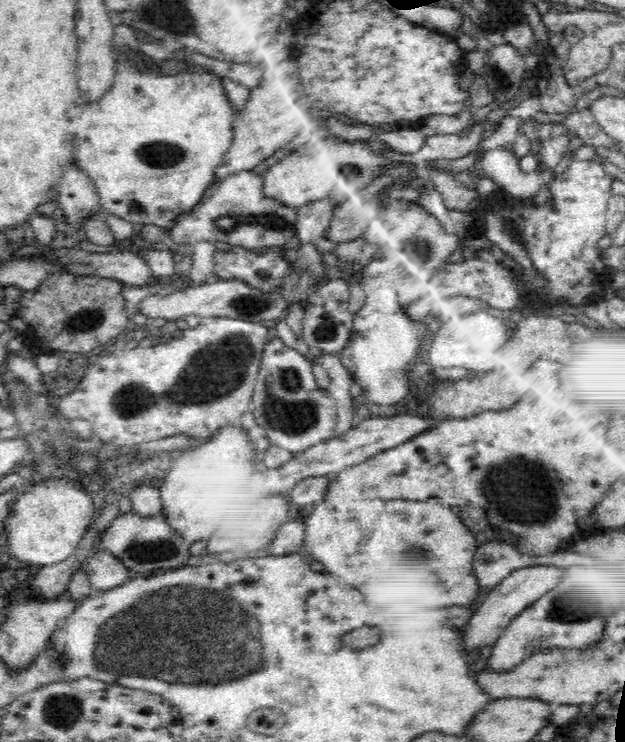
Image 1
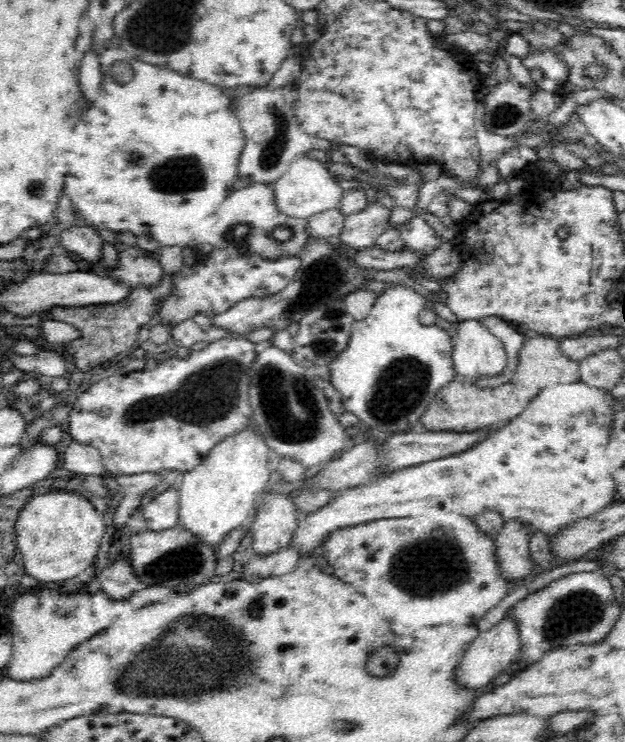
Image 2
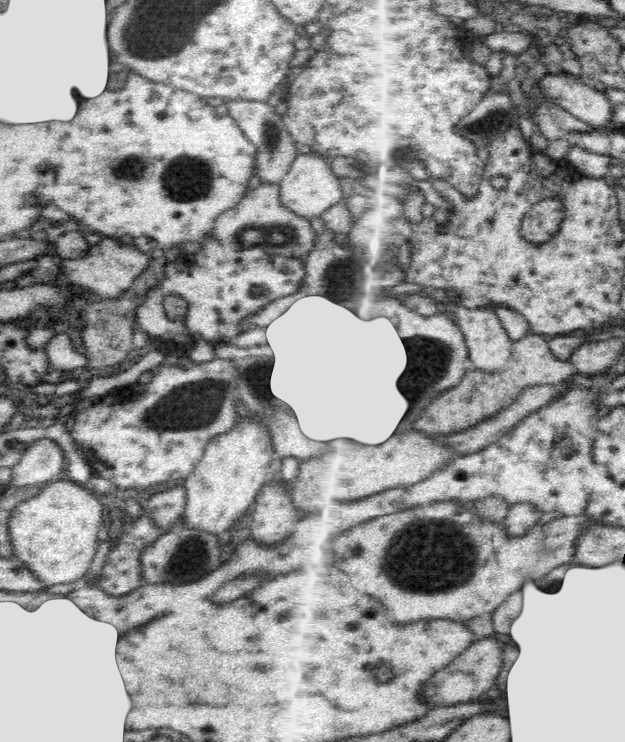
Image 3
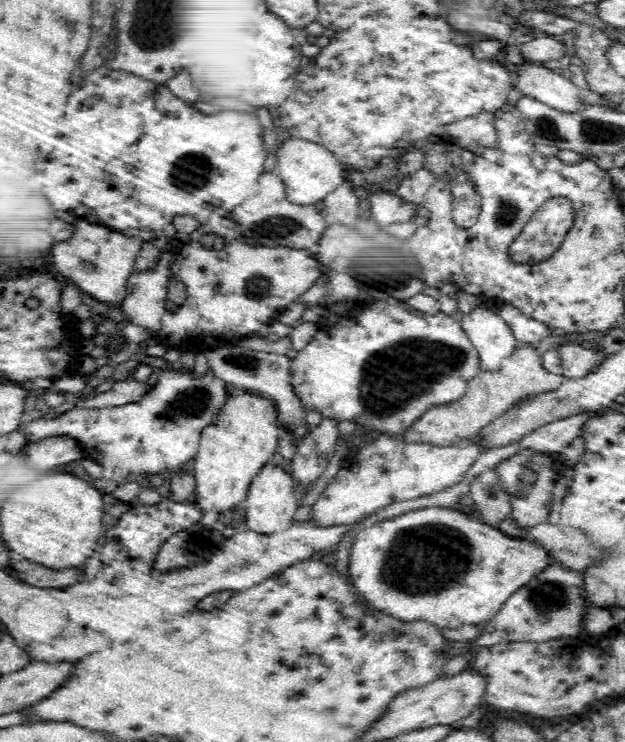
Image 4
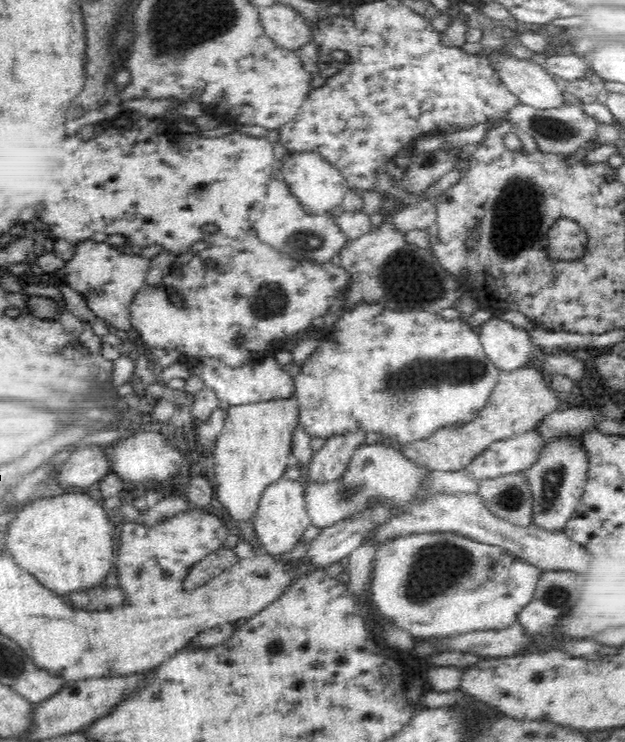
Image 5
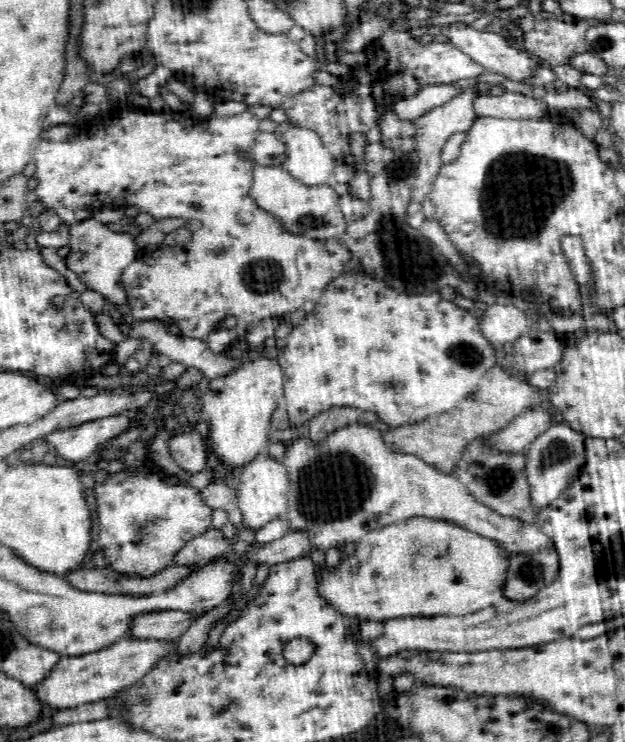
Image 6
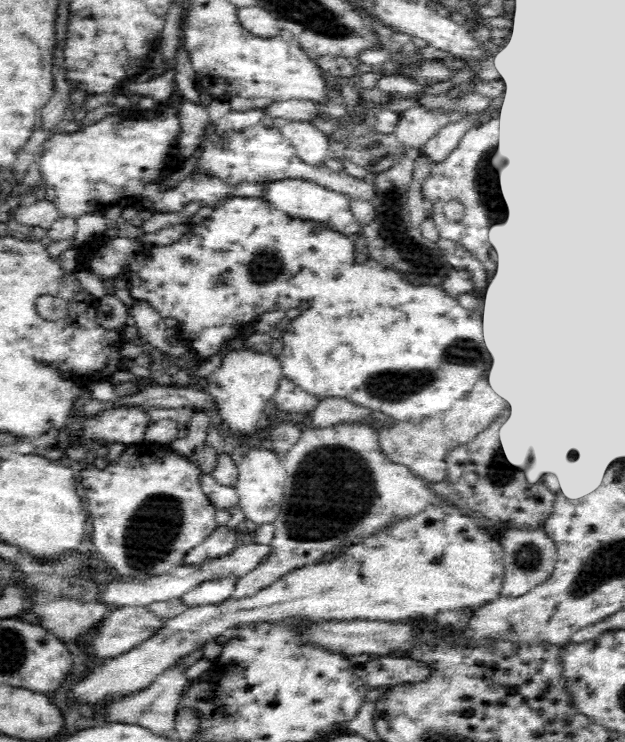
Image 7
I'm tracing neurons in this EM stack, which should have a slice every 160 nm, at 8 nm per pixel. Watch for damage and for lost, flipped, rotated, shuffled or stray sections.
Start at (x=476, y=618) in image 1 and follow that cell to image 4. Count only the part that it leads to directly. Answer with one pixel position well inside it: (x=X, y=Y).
(x=448, y=700)

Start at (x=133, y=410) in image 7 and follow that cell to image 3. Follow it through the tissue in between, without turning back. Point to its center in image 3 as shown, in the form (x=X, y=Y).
(x=45, y=460)

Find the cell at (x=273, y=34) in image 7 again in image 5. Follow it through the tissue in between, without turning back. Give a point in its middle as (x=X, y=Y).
(x=284, y=26)

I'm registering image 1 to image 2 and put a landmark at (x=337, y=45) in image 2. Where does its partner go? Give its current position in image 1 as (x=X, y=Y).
(x=332, y=22)

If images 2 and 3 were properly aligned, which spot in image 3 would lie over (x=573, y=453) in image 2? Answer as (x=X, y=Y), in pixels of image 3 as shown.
(x=574, y=447)

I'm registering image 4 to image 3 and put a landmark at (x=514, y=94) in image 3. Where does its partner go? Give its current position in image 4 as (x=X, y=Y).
(x=513, y=100)

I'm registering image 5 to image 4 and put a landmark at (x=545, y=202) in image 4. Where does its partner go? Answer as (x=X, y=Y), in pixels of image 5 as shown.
(x=553, y=214)

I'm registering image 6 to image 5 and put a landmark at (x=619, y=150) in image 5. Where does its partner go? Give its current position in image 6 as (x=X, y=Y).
(x=613, y=140)

